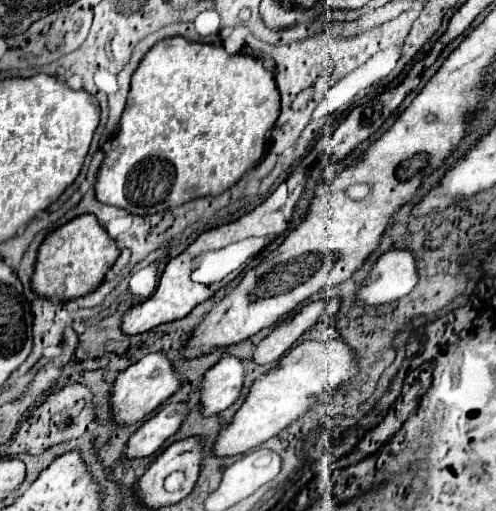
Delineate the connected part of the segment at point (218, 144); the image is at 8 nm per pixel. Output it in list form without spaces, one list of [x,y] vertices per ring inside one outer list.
[[[166,37],[158,41],[140,61],[136,71],[132,73],[132,89],[130,89],[130,99],[126,101],[126,109],[120,119],[120,129],[112,139],[112,147],[106,153],[98,177],[96,177],[96,199],[106,205],[122,207],[132,215],[152,215],[160,213],[166,209],[172,209],[176,205],[188,203],[196,197],[204,195],[220,195],[222,191],[230,189],[234,183],[242,179],[246,171],[256,167],[260,159],[264,157],[266,151],[266,141],[268,141],[268,131],[274,127],[276,119],[280,115],[280,93],[276,87],[276,81],[270,71],[264,69],[262,59],[250,57],[250,55],[230,55],[222,45],[210,45],[210,43],[194,43],[184,37]]]

